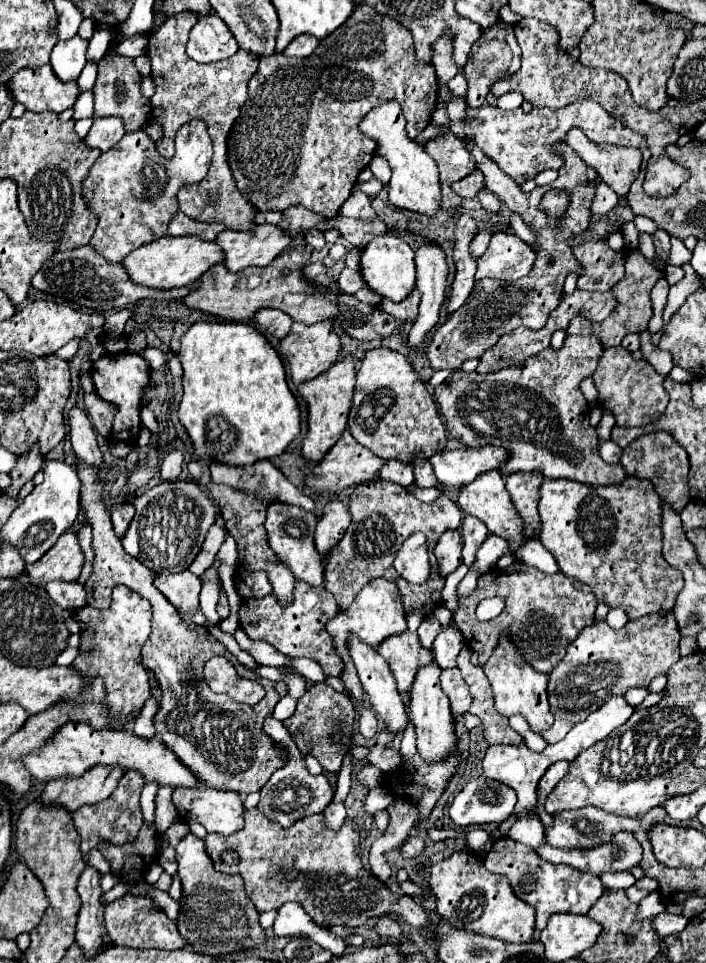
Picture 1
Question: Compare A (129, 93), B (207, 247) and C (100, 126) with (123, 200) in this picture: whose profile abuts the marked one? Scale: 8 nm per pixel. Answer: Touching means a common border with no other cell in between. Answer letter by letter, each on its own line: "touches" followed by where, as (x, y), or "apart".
A: touches (134, 130)
B: touches (142, 244)
C: touches (114, 144)

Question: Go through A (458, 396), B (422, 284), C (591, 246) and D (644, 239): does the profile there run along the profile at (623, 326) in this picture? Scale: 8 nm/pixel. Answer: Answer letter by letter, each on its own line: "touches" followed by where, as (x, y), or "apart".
A: touches (589, 335)
B: apart
C: touches (624, 271)
D: touches (650, 260)

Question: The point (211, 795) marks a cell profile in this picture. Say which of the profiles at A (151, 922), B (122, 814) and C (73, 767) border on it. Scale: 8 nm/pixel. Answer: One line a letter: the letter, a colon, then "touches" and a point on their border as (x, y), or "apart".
A: apart
B: apart
C: touches (190, 787)

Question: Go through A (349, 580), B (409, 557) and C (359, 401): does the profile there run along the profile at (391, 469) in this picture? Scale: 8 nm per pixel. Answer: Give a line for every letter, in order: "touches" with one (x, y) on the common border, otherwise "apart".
A: touches (393, 482)
B: apart
C: touches (397, 460)

